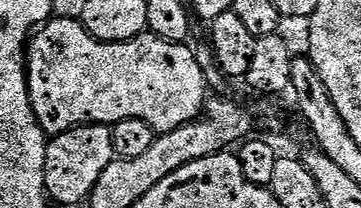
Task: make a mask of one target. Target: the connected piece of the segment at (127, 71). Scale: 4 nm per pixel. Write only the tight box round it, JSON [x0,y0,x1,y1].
[28,17,208,137]

